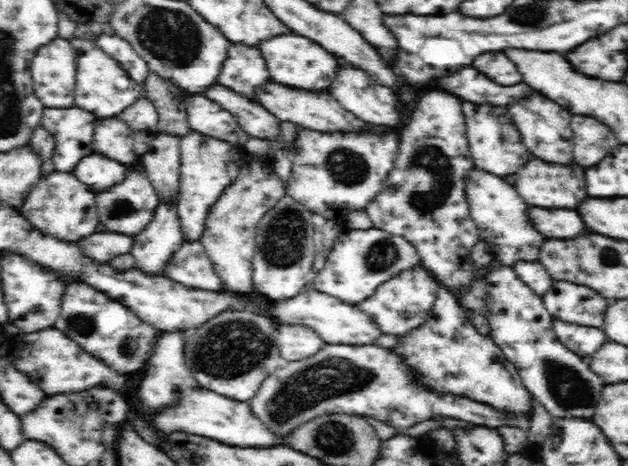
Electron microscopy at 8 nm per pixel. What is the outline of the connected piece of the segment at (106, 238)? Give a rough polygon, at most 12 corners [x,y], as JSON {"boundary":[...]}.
{"boundary":[[98,232],[77,242],[92,263],[128,254],[132,236]]}

